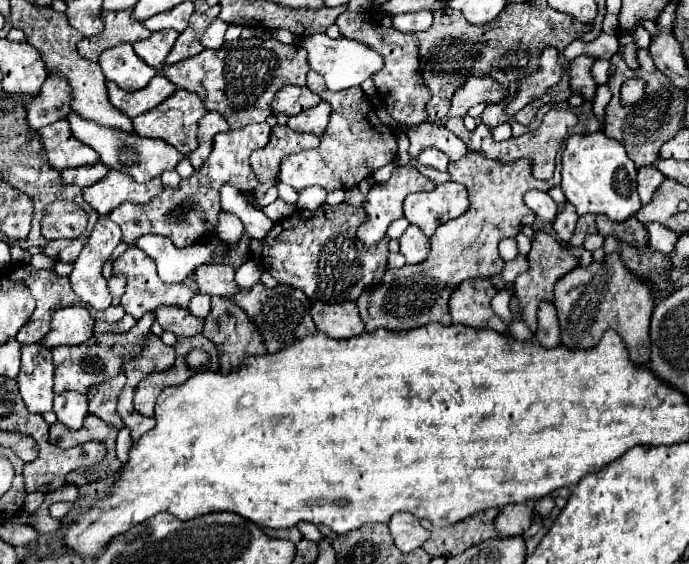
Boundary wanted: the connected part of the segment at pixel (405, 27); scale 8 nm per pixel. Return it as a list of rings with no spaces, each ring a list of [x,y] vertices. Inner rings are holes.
[[[419,11],[419,13],[403,13],[403,15],[393,15],[393,27],[403,33],[417,33],[417,31],[427,31],[433,23],[433,15],[429,11]]]

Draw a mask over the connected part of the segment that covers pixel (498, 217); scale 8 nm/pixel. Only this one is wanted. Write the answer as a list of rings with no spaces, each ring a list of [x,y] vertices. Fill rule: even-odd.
[[[467,153],[463,159],[449,163],[447,173],[451,181],[463,183],[469,191],[469,209],[441,227],[430,238],[431,253],[419,265],[405,265],[401,269],[387,269],[383,281],[375,287],[369,287],[359,299],[359,313],[367,331],[379,327],[391,331],[415,329],[431,321],[451,325],[449,315],[449,297],[459,283],[473,277],[493,277],[503,269],[503,259],[499,257],[497,243],[505,237],[515,237],[521,231],[521,225],[531,225],[535,213],[523,203],[523,195],[531,189],[549,191],[561,183],[561,173],[555,173],[549,181],[537,181],[531,175],[529,159],[519,159],[511,163],[487,161],[479,153]]]

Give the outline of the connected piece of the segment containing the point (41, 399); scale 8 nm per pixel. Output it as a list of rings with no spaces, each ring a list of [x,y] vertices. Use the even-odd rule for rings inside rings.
[[[39,343],[21,347],[23,361],[17,375],[19,393],[31,413],[47,413],[53,409],[53,375],[55,365],[51,351]]]

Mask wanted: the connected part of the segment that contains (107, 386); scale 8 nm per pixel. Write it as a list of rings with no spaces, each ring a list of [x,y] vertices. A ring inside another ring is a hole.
[[[119,375],[107,383],[103,383],[103,387],[99,387],[93,395],[89,395],[89,413],[97,415],[99,419],[103,419],[105,423],[111,423],[113,427],[121,429],[123,421],[119,419],[117,413],[117,395],[115,391],[123,389],[125,385],[125,375]]]

